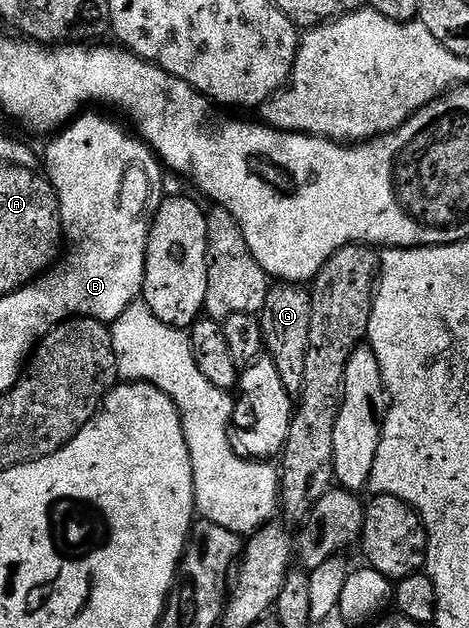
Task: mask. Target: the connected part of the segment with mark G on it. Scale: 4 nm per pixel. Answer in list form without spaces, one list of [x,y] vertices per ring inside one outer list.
[[[276,283],[266,296],[265,308],[260,310],[259,319],[266,353],[274,361],[280,373],[281,384],[293,396],[298,396],[305,382],[306,353],[309,348],[312,300],[310,291],[296,283]]]

